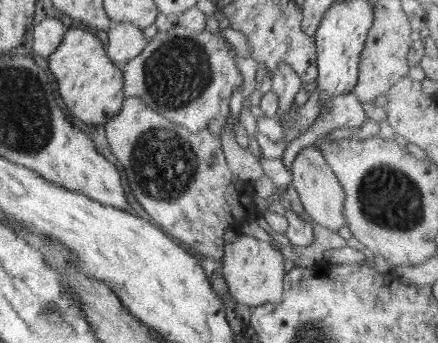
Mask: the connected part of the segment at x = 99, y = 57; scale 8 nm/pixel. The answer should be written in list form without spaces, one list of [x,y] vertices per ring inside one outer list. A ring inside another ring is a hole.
[[[70,28],[59,47],[48,57],[49,71],[57,81],[59,95],[69,110],[88,126],[105,125],[115,117],[124,102],[124,77],[119,66],[107,55],[104,45],[87,29]]]

